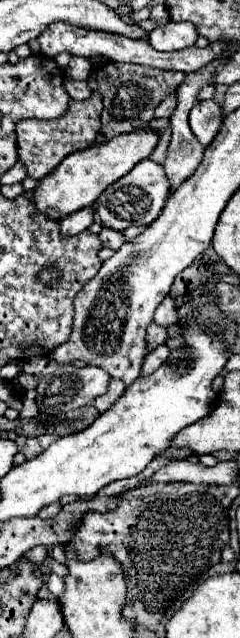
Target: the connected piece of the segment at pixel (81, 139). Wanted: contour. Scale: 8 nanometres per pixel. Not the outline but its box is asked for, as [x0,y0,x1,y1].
[16,91,102,179]

